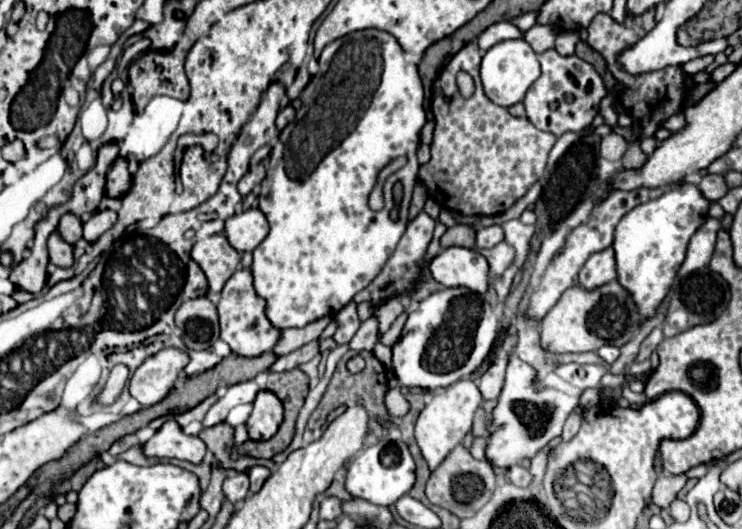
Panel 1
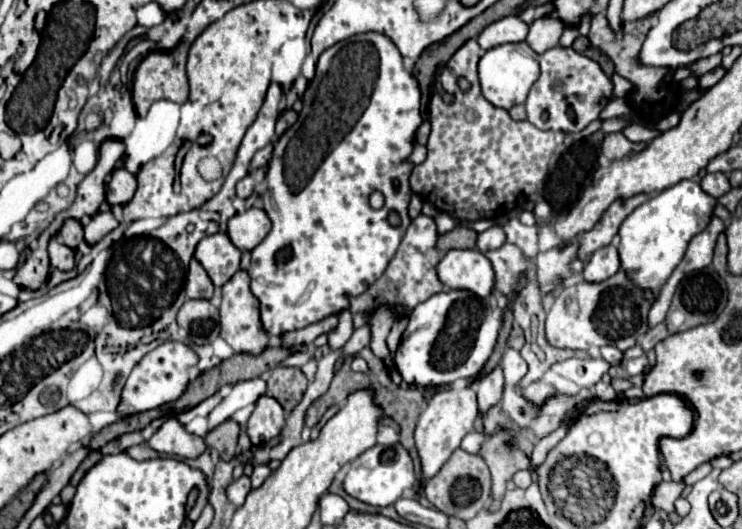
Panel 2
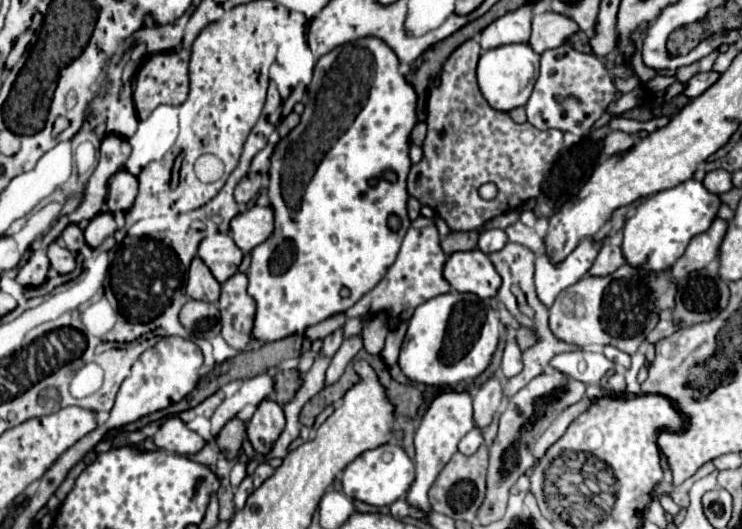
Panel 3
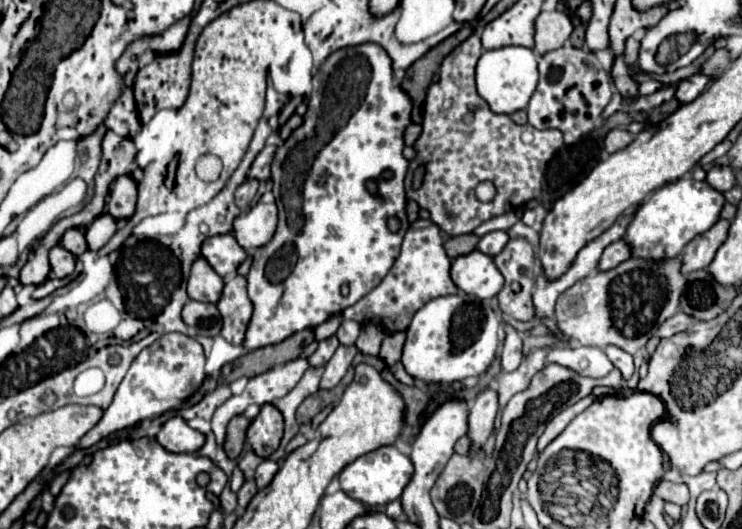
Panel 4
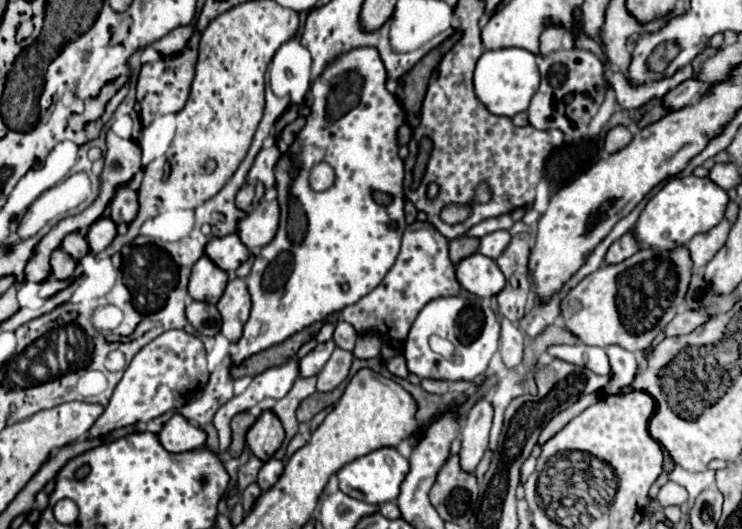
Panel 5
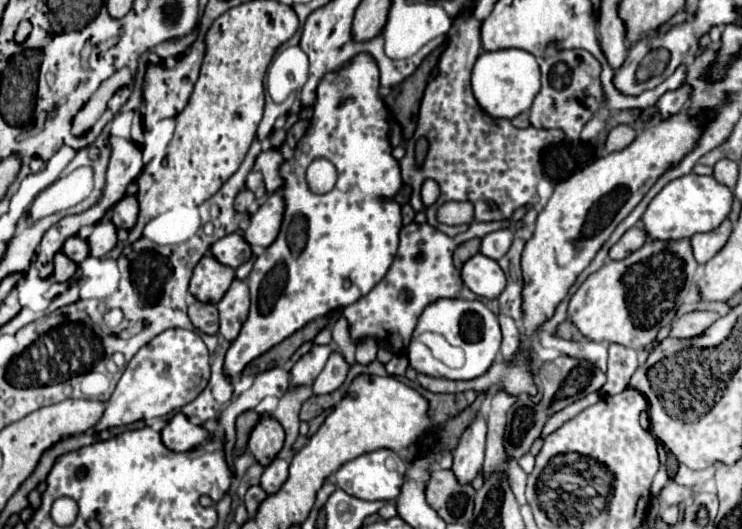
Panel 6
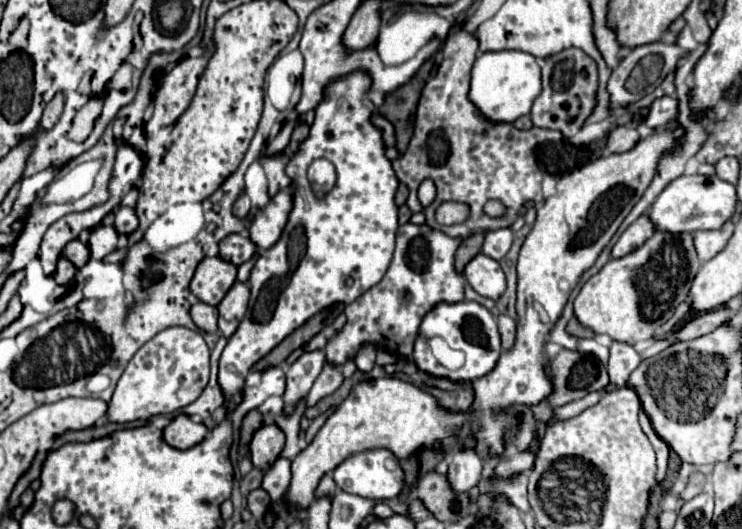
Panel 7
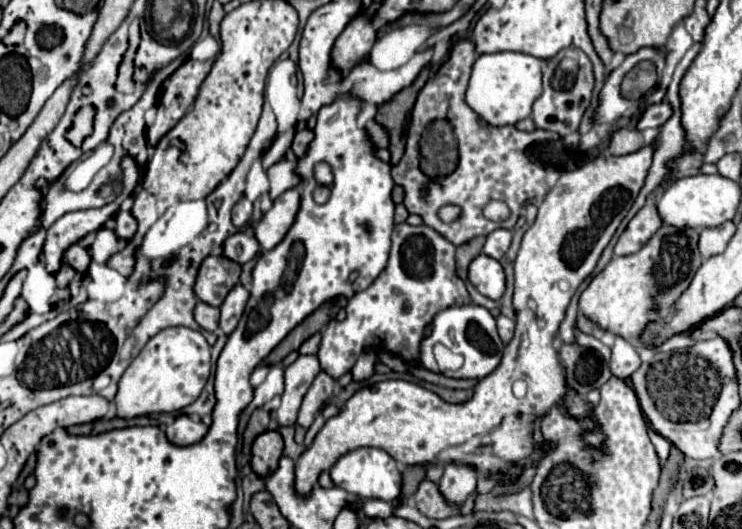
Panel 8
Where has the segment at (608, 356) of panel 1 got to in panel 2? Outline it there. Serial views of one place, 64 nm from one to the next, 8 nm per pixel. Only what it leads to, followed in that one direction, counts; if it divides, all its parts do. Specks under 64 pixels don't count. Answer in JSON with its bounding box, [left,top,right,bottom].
[600,346,624,364]

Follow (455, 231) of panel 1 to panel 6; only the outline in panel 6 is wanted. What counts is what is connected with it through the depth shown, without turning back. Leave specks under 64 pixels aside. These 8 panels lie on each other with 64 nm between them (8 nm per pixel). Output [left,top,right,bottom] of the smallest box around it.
[454,238,482,268]

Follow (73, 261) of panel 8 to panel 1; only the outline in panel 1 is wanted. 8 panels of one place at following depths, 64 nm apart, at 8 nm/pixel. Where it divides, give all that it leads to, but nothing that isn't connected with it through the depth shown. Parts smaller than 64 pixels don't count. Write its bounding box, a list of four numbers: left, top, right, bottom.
[58,214,82,244]

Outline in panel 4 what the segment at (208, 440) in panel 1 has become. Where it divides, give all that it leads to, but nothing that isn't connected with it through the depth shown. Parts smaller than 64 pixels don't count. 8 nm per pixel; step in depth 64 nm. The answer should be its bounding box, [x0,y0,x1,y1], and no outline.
[224,416,250,458]

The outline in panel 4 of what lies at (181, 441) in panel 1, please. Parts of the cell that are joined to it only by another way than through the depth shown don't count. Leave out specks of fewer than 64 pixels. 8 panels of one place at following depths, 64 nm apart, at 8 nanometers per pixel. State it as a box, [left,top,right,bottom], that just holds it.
[156,416,206,452]

